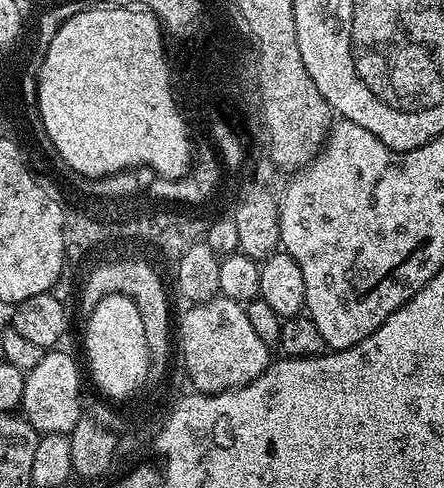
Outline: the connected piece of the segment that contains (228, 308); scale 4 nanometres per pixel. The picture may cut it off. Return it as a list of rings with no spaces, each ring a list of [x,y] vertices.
[[[216,297],[205,299],[201,303],[188,306],[188,311],[177,319],[177,351],[183,354],[183,367],[187,370],[187,375],[191,378],[191,383],[196,392],[205,395],[216,395],[218,391],[228,391],[234,387],[243,387],[246,383],[251,383],[273,361],[270,355],[269,345],[257,337],[253,325],[249,322],[247,308],[240,300],[224,299]]]

